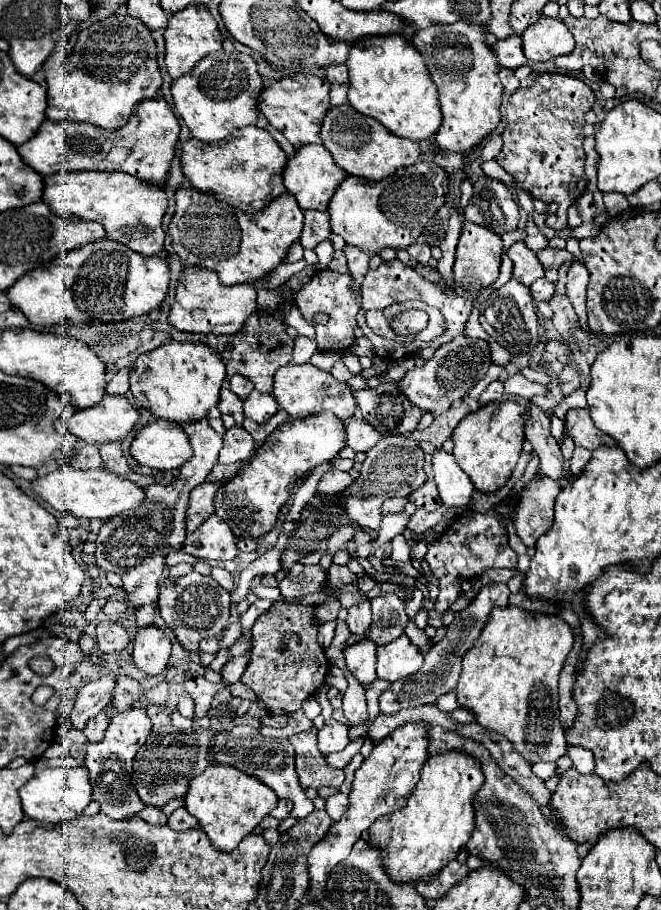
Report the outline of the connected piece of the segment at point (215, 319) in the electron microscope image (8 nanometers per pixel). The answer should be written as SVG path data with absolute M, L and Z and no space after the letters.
M187 266L179 278L175 302L171 304L169 324L183 332L201 334L237 334L247 318L257 310L257 290L253 284L223 286L217 274L209 268Z

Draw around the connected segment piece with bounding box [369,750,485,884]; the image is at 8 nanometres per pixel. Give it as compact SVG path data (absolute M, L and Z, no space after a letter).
M447 750L427 758L421 768L421 778L405 806L393 814L381 816L369 828L369 842L389 852L385 870L395 882L413 884L415 880L429 880L465 848L469 834L475 828L473 798L483 782L481 762L461 750Z

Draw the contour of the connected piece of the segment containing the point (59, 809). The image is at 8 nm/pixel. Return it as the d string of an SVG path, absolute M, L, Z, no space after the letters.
M85 766L77 768L43 768L33 774L33 778L19 790L21 802L23 802L23 812L37 822L43 824L57 824L65 820L73 820L75 816L83 814L83 810L89 806L93 788L89 782L89 772Z

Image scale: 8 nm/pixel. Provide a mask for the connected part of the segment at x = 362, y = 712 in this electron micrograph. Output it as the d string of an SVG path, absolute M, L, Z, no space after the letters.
M345 668L345 678L349 682L345 694L343 694L343 712L347 716L347 724L363 724L367 720L367 698L363 686L353 678L353 674Z

